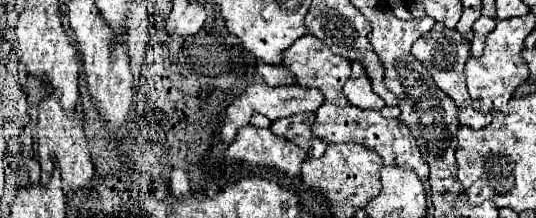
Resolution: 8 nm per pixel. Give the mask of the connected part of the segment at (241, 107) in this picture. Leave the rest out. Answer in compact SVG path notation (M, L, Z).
M266 83L262 85L252 85L250 89L246 89L246 93L242 93L226 111L226 119L222 123L222 141L224 143L232 143L236 139L236 133L240 127L248 125L250 117L254 111L270 117L270 121L282 119L282 117L290 117L296 113L308 113L308 111L316 111L320 105L324 103L324 95L320 89L314 87L298 87L298 85L290 85L290 87L268 87Z

